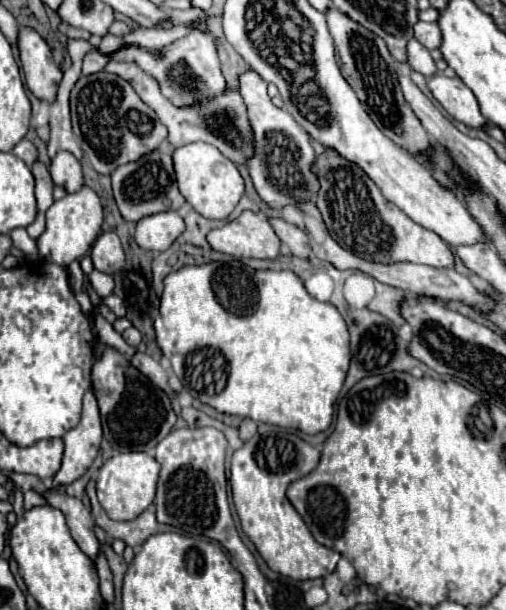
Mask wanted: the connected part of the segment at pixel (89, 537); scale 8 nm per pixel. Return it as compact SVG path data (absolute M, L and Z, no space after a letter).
M55 489L45 493L45 499L49 501L49 505L53 505L55 509L63 511L63 515L67 517L67 525L71 529L71 535L75 539L75 543L79 545L79 549L91 557L91 561L97 559L101 543L95 537L95 523L91 519L91 513L85 509L85 505L77 499L77 497L69 497L65 493L59 493Z

